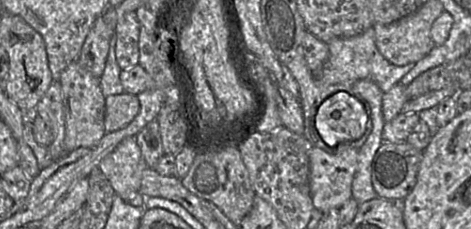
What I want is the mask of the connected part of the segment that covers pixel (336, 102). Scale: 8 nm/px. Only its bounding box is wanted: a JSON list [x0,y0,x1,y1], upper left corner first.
[315,91,369,148]

